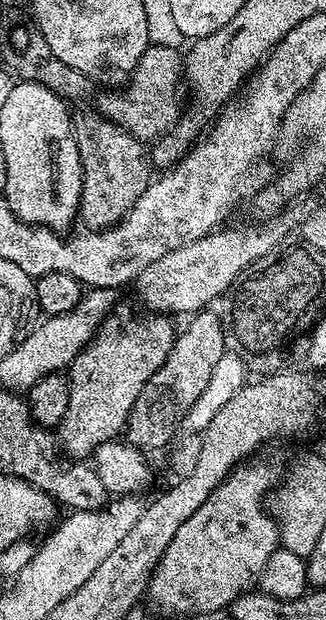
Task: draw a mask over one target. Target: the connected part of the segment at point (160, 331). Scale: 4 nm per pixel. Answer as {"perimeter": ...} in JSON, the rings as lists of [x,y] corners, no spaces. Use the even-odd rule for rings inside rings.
{"perimeter":[[[164,312],[144,313],[146,314],[140,314],[137,318],[105,318],[102,323],[103,329],[68,367],[66,377],[70,388],[70,404],[58,427],[58,442],[63,453],[65,450],[69,454],[69,459],[87,459],[95,454],[99,446],[113,441],[125,429],[131,408],[141,395],[143,385],[158,372],[158,368],[161,368],[170,356],[172,345],[175,344],[178,335],[177,327],[172,327],[172,322],[168,319],[171,317]]]}

